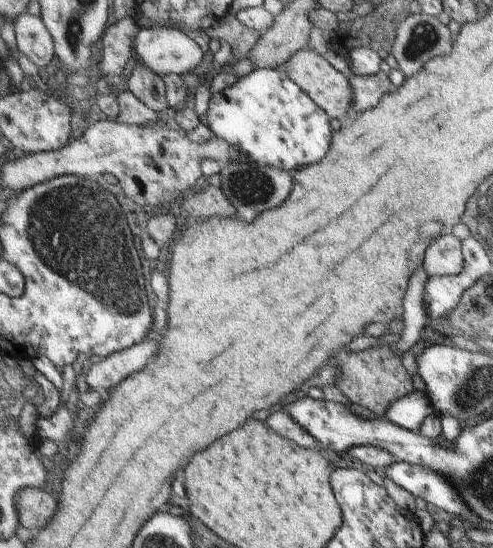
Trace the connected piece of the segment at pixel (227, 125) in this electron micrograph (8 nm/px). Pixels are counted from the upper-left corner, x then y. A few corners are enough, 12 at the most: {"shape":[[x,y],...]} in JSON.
{"shape":[[286,70],[211,95],[214,135],[294,172],[333,145],[329,115]]}

